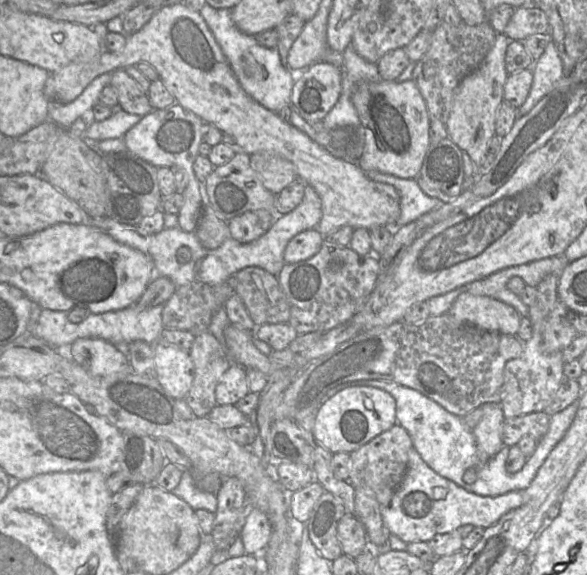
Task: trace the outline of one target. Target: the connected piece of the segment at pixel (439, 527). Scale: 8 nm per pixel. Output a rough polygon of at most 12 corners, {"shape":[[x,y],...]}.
{"shape":[[412,447],[381,515],[390,534],[428,542],[487,528],[526,501],[467,491]]}

